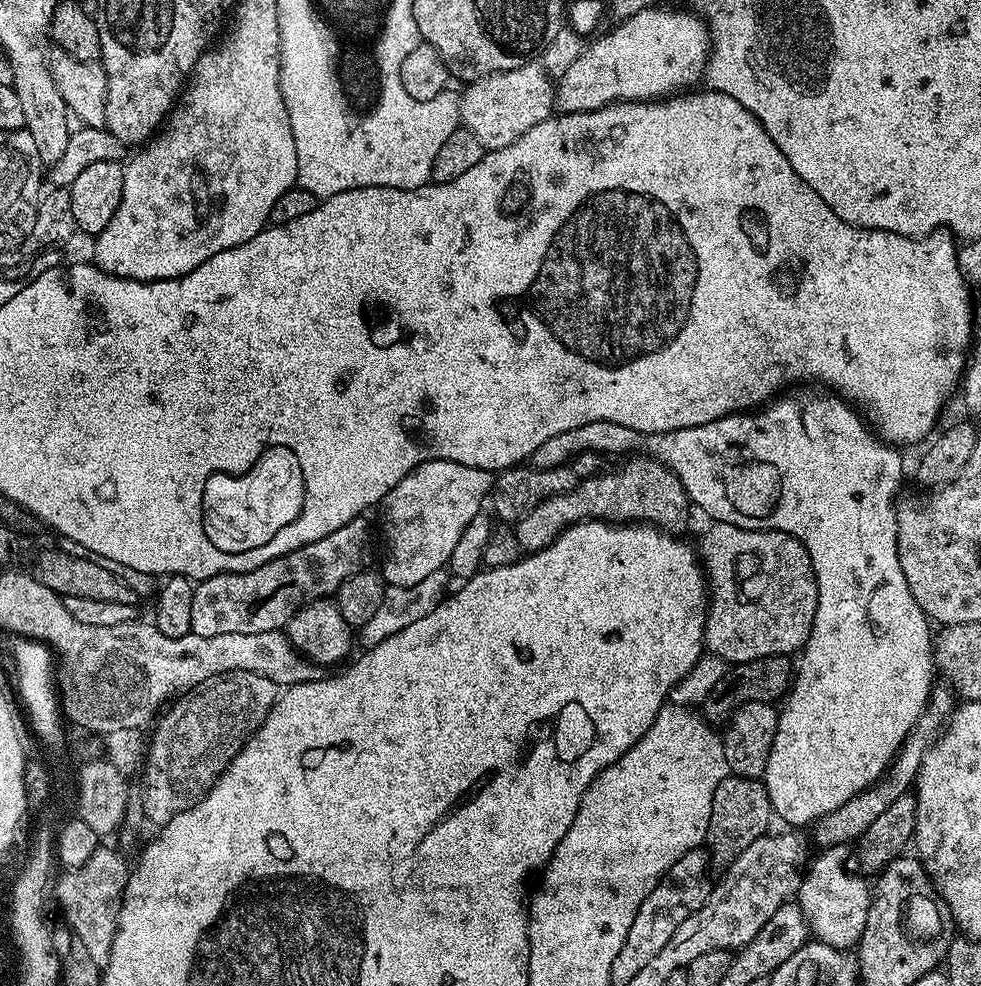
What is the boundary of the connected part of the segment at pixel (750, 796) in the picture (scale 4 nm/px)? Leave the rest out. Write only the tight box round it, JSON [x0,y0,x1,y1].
[706,774,774,870]

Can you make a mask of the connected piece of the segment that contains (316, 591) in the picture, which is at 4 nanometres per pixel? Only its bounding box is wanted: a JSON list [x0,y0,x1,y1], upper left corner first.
[190,515,372,635]

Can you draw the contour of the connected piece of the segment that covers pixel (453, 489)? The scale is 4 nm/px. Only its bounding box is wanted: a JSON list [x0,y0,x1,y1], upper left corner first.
[382,460,494,586]

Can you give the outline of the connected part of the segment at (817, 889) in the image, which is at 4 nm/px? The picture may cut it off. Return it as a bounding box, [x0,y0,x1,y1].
[798,860,873,950]

